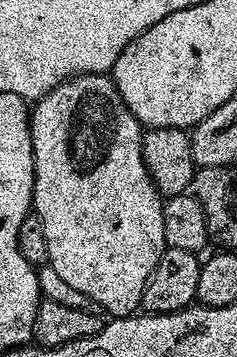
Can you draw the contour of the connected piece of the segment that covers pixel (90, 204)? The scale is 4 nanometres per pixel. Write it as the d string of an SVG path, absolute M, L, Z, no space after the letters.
M86 73L80 77L71 77L62 81L53 91L49 91L34 102L31 115L31 150L35 156L35 182L33 183L34 216L39 218L41 231L45 235L47 248L47 265L69 288L92 301L92 306L98 307L104 314L116 317L130 317L142 306L143 292L151 281L153 271L161 259L161 255L169 247L165 239L165 221L163 219L164 198L157 191L153 179L143 162L144 126L129 111L129 107L121 99L114 81L106 73Z

